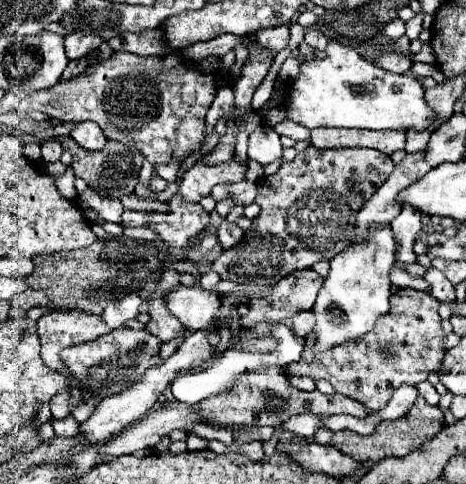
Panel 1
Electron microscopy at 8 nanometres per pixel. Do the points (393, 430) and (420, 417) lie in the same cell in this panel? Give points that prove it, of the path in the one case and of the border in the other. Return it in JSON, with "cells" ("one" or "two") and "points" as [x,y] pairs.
{"cells":"one","points":[[411,433]]}

